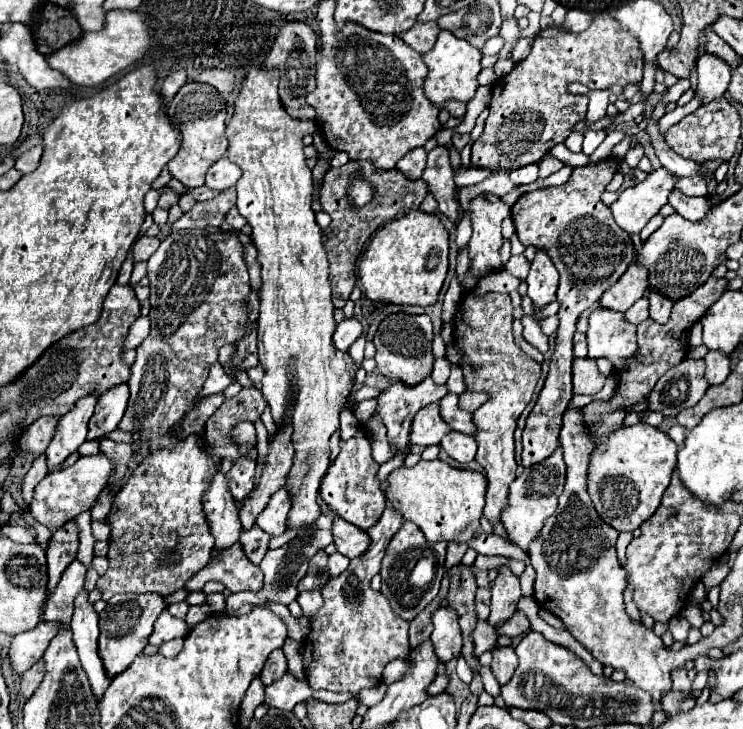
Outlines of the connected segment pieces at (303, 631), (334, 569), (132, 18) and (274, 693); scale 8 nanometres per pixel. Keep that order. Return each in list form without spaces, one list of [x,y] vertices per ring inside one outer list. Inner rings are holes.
[[[271,604],[271,606],[273,606],[273,612],[275,612],[277,616],[281,616],[281,618],[283,618],[283,622],[287,624],[288,637],[303,644],[307,639],[309,630],[311,630],[309,620],[307,620],[305,616],[301,618],[301,622],[299,622],[299,620],[295,620],[295,618],[291,616],[291,612],[289,612],[289,608],[287,608],[287,606],[279,606],[279,604]]]
[[[335,552],[335,554],[329,556],[329,574],[331,576],[339,576],[341,572],[347,570],[347,566],[349,566],[349,558],[347,556],[343,556],[339,552]]]
[[[111,10],[107,12],[107,22],[103,30],[85,32],[81,40],[47,56],[47,62],[51,64],[51,68],[63,72],[73,84],[99,86],[117,72],[131,66],[133,62],[141,60],[149,52],[149,48],[151,48],[151,38],[145,18],[131,10]]]
[[[289,672],[265,688],[265,704],[279,710],[293,710],[295,704],[307,700],[309,696],[313,696],[313,690],[307,680],[295,678]]]

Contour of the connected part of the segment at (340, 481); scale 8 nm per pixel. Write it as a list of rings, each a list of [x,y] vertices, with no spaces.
[[[359,430],[355,438],[341,442],[341,452],[333,466],[327,470],[321,482],[321,498],[329,506],[331,512],[341,516],[343,520],[355,524],[359,530],[369,530],[385,508],[385,494],[381,490],[381,482],[377,478],[379,466],[371,458],[369,440],[365,436],[365,430]]]

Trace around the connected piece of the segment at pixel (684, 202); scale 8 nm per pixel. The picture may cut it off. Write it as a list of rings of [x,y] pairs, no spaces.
[[[677,190],[671,192],[669,204],[675,208],[677,214],[681,214],[685,220],[691,220],[691,222],[703,220],[711,208],[711,202],[707,198],[689,198],[685,194],[679,194]]]

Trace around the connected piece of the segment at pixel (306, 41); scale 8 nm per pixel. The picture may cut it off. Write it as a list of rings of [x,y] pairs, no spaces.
[[[287,22],[283,24],[267,60],[265,68],[277,68],[279,70],[279,98],[283,108],[287,108],[289,116],[295,116],[297,120],[313,120],[315,110],[307,104],[307,94],[315,90],[315,72],[319,62],[319,50],[317,50],[317,36],[311,26],[303,22]]]

